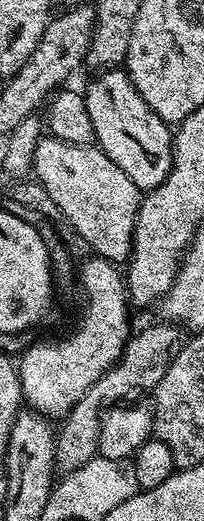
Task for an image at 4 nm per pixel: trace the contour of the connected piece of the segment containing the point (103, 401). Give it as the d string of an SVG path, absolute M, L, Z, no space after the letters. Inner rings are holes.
M158 322L151 324L134 333L128 339L121 358L62 417L60 428L55 432L55 471L66 474L73 470L81 470L85 462L89 462L94 456L99 455L99 443L101 442L101 422L103 415L111 408L118 408L124 402L139 402L143 395L150 393L161 382L165 370L171 364L171 358L177 351L180 343L180 333L176 325L170 322ZM179 340L179 341L178 341ZM176 343L176 344L175 344ZM128 399L128 400L127 400Z

